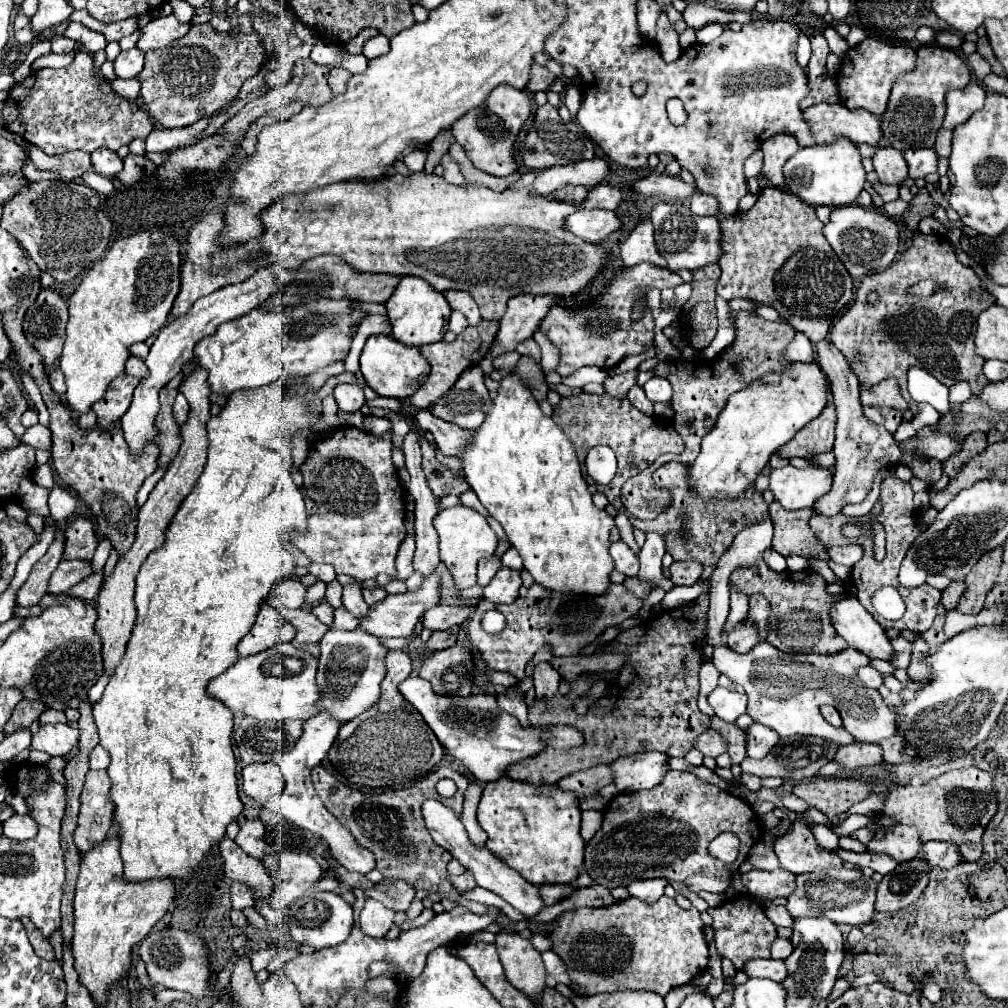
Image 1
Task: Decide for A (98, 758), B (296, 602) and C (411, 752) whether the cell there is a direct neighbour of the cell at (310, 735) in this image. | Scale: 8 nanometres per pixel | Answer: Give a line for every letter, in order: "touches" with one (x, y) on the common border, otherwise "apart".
A: apart
B: apart
C: touches (333, 741)

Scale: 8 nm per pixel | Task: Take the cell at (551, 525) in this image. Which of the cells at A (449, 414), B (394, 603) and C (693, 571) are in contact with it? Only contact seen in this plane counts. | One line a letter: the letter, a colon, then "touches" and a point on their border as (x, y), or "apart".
A: touches (487, 414)
B: apart
C: apart

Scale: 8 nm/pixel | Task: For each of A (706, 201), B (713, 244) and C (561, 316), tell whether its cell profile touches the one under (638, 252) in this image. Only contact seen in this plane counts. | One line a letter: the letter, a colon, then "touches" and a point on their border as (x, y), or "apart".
A: apart
B: touches (654, 241)
C: touches (646, 262)

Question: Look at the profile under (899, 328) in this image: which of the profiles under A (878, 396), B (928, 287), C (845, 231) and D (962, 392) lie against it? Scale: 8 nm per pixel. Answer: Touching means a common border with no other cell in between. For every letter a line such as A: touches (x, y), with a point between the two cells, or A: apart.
A: touches (898, 385)
B: touches (929, 295)
C: touches (879, 270)
D: touches (953, 385)

